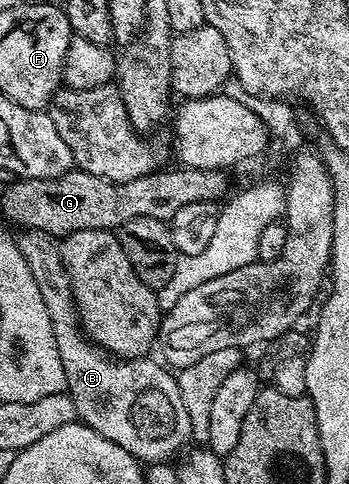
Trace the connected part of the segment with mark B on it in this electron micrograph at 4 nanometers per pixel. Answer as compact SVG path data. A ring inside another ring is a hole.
M23 229L18 234L19 252L21 257L25 257L25 265L29 265L29 273L33 273L33 281L37 281L41 301L45 301L45 309L49 313L53 341L57 341L57 353L61 353L61 365L65 369L66 394L70 395L73 401L76 416L94 431L101 433L101 437L121 445L121 449L125 449L144 464L161 463L161 457L169 461L169 453L173 453L171 439L159 439L159 435L153 437L147 431L139 433L137 429L133 429L133 425L129 423L129 407L133 403L133 395L149 387L149 381L151 385L157 385L159 377L165 389L177 389L178 378L161 364L150 363L150 358L117 359L108 355L102 347L95 346L83 333L83 324L80 323L79 311L75 308L73 289L57 239L41 231ZM119 399L121 403L127 403L119 405ZM109 401L117 405L109 405Z

